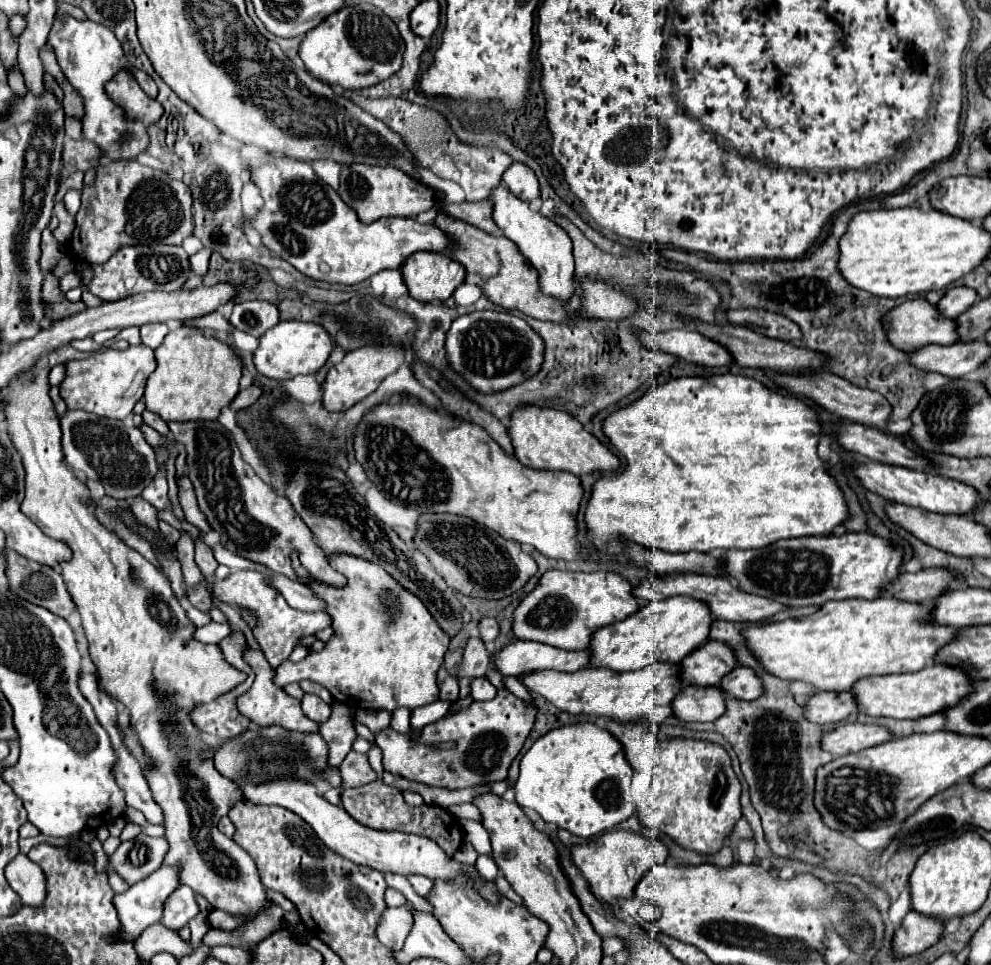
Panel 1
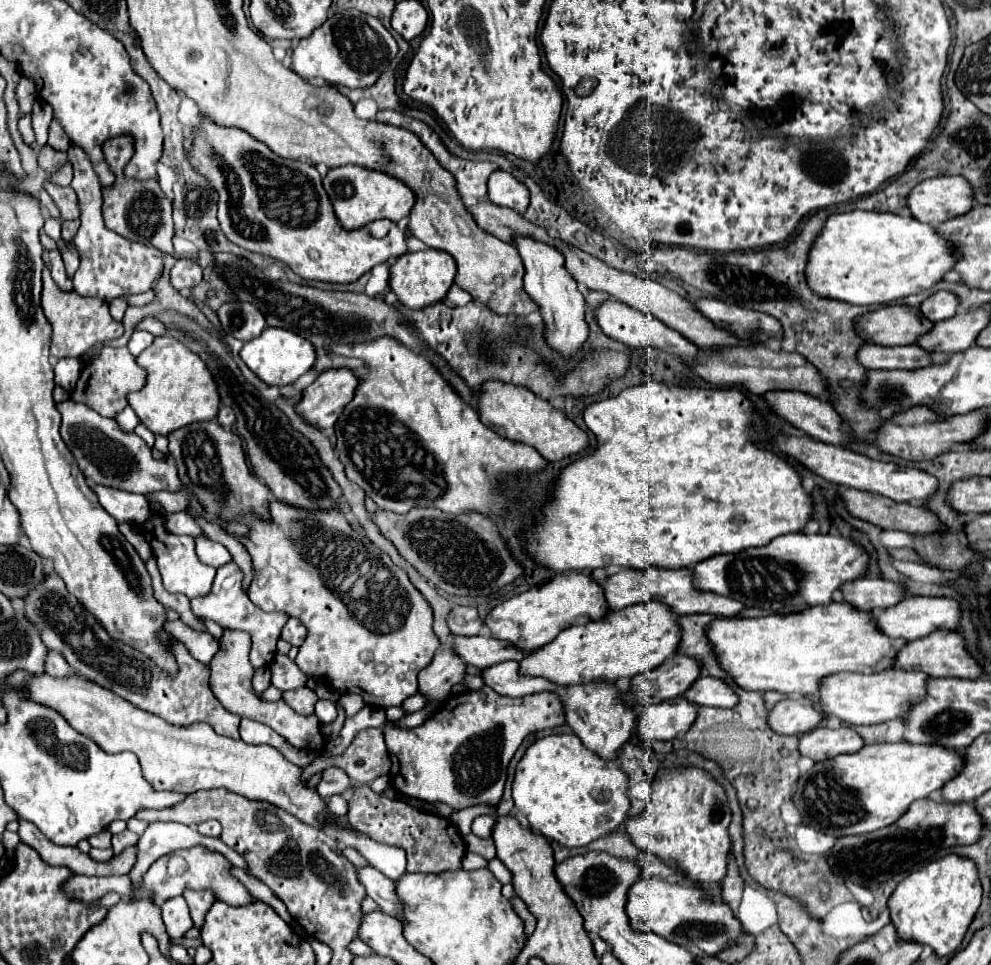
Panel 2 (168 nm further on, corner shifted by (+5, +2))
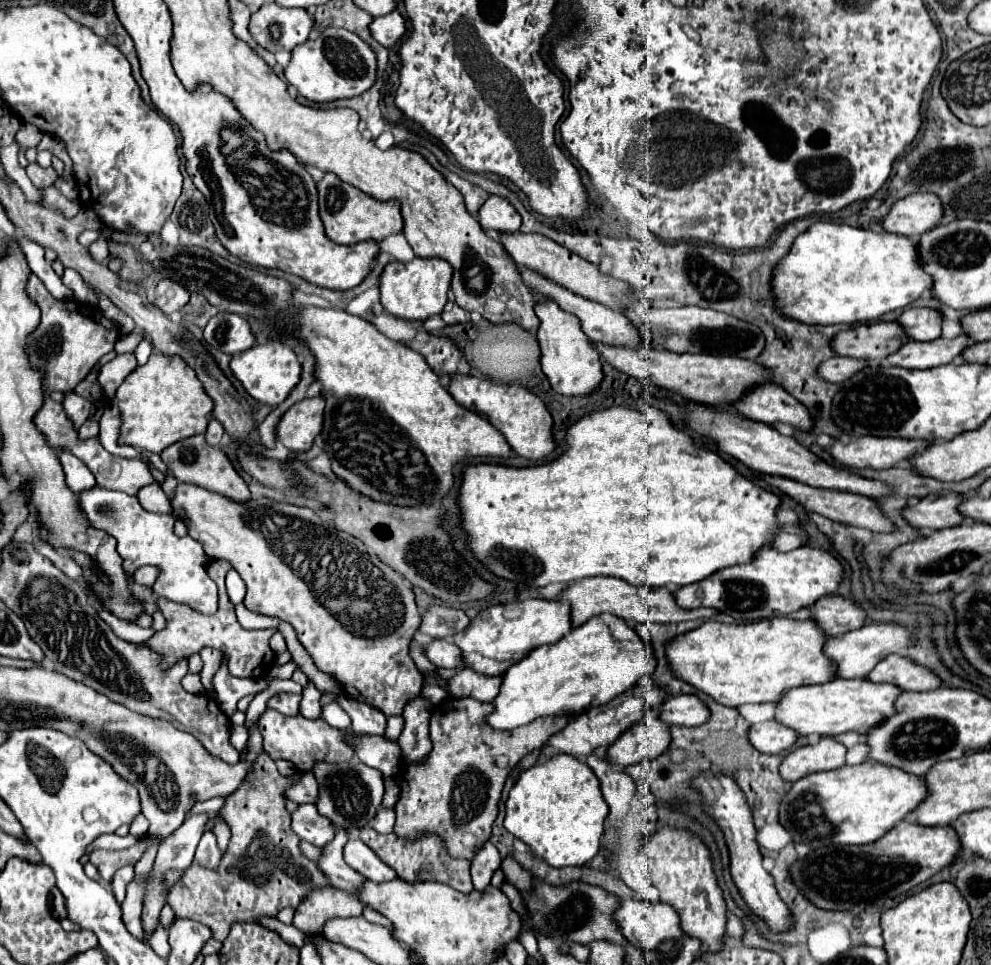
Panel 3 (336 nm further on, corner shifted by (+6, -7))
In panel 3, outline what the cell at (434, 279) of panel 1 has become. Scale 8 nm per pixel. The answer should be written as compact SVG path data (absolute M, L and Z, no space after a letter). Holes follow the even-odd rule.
M414 258L412 262L390 262L380 276L380 304L386 312L404 318L424 322L434 314L442 314L446 294L450 290L452 266L440 258Z

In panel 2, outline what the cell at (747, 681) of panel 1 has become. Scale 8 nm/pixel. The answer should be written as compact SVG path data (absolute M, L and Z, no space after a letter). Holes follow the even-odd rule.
M701 677L685 695L695 705L733 707L739 703L737 693L719 677Z

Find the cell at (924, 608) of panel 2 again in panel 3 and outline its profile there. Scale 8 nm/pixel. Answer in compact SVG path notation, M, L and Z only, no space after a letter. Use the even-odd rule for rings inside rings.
M866 624L836 638L826 638L824 656L834 662L836 678L864 678L888 654L904 654L912 642L910 630L898 624Z

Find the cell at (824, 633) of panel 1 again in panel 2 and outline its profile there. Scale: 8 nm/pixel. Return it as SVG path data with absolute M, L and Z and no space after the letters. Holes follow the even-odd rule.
M831 601L829 605L807 607L801 613L767 615L759 619L717 617L715 621L711 621L707 637L713 643L717 657L721 659L721 667L737 681L739 687L751 691L781 691L785 695L789 693L815 695L819 691L821 679L841 671L881 673L895 665L897 653L903 649L903 645L907 645L907 641L891 639L883 631L879 631L879 627L875 625L873 611L861 611L845 601L841 603Z

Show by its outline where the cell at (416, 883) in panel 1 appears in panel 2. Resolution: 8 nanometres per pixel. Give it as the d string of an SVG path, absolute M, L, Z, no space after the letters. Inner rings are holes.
M325 823L325 829L333 829L339 843L355 847L375 869L379 869L383 875L387 875L393 881L399 881L401 875L405 875L405 851L393 845L377 843L369 837L365 837L359 831L353 831L351 827L343 829L335 823Z

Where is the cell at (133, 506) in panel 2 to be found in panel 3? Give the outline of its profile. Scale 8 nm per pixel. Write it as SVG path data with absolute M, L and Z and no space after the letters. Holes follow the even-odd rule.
M56 450L58 458L62 462L62 470L66 476L66 486L70 486L72 492L80 494L82 490L90 490L96 480L92 476L92 472L86 468L86 464L82 460L78 460L70 450Z

